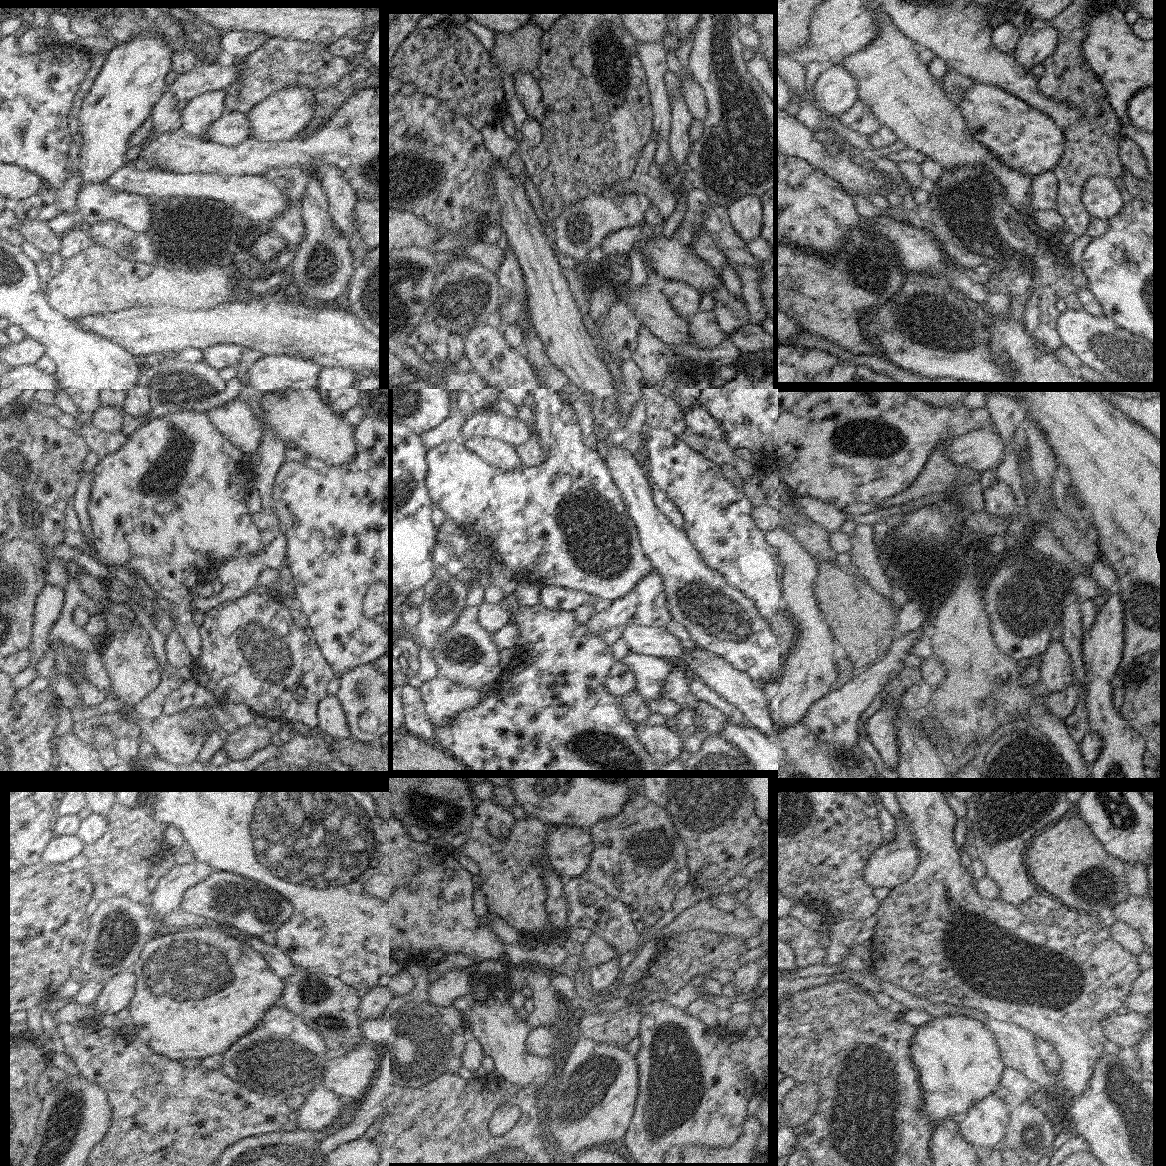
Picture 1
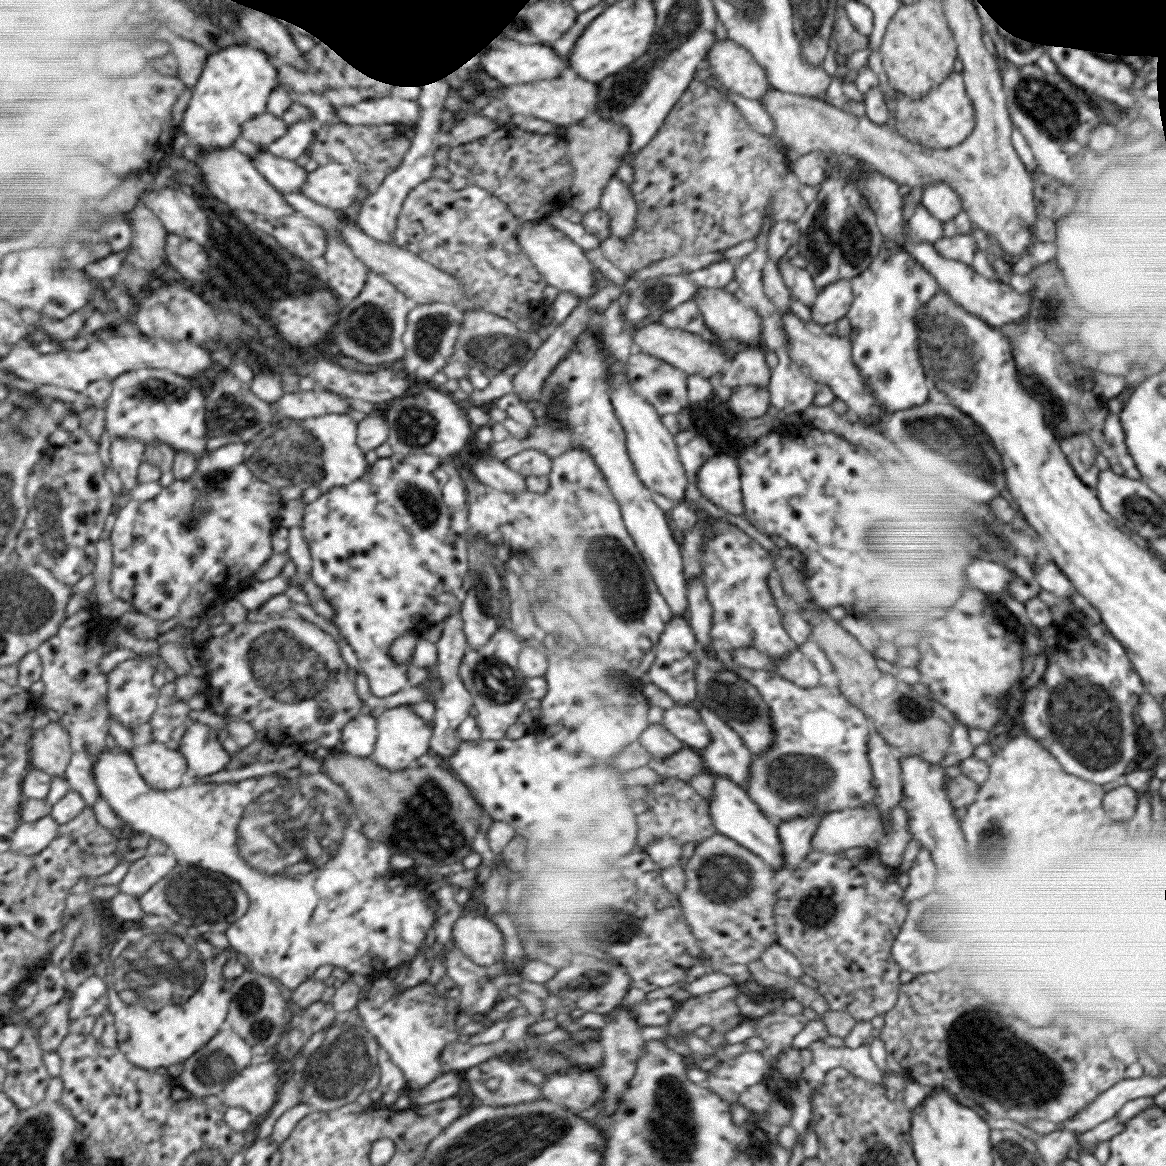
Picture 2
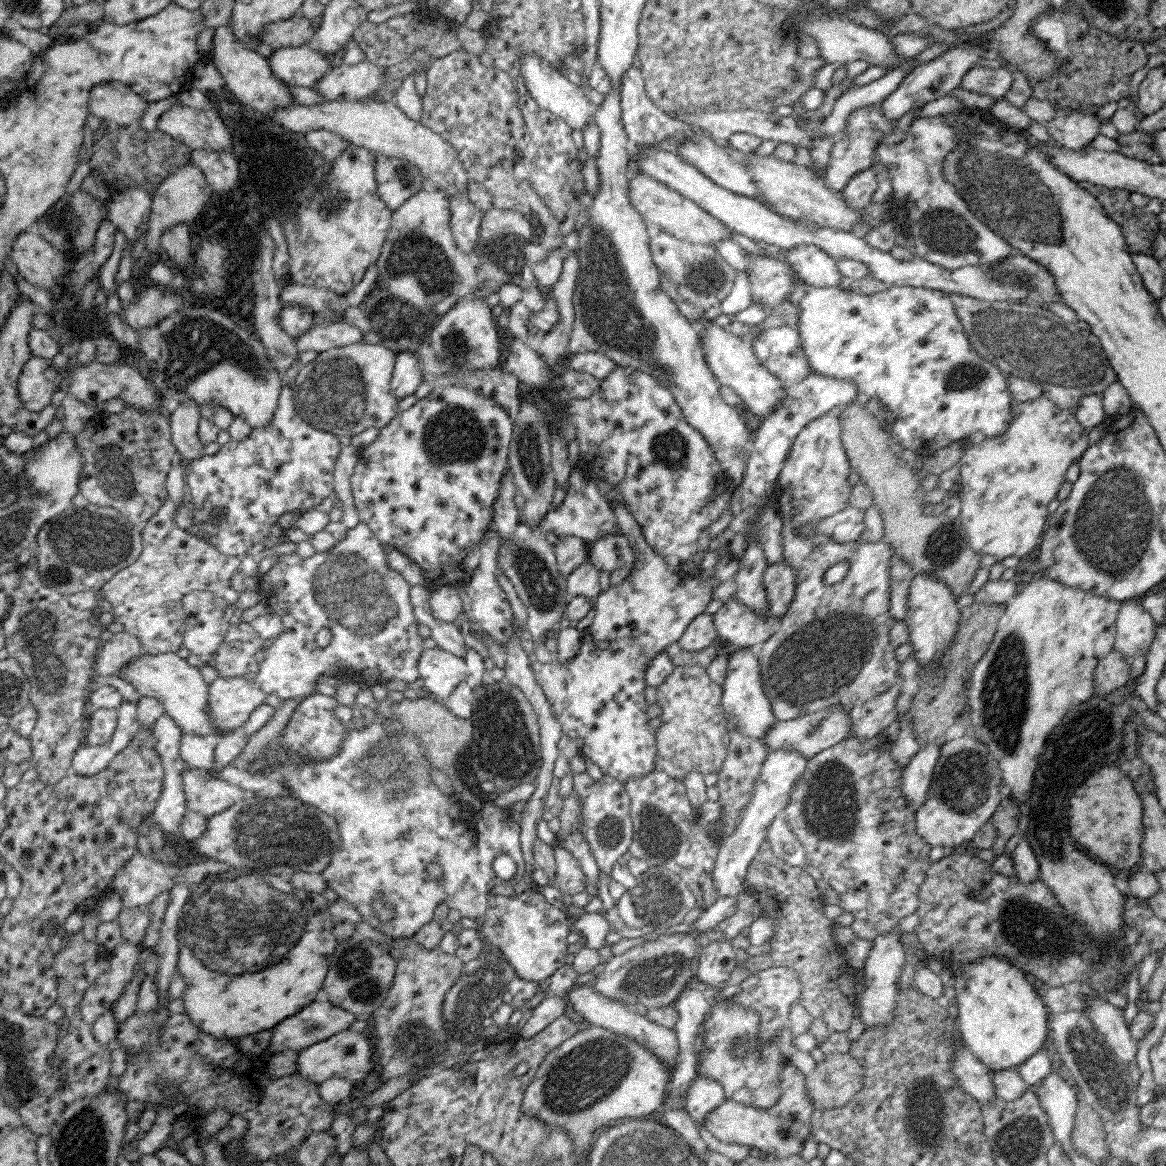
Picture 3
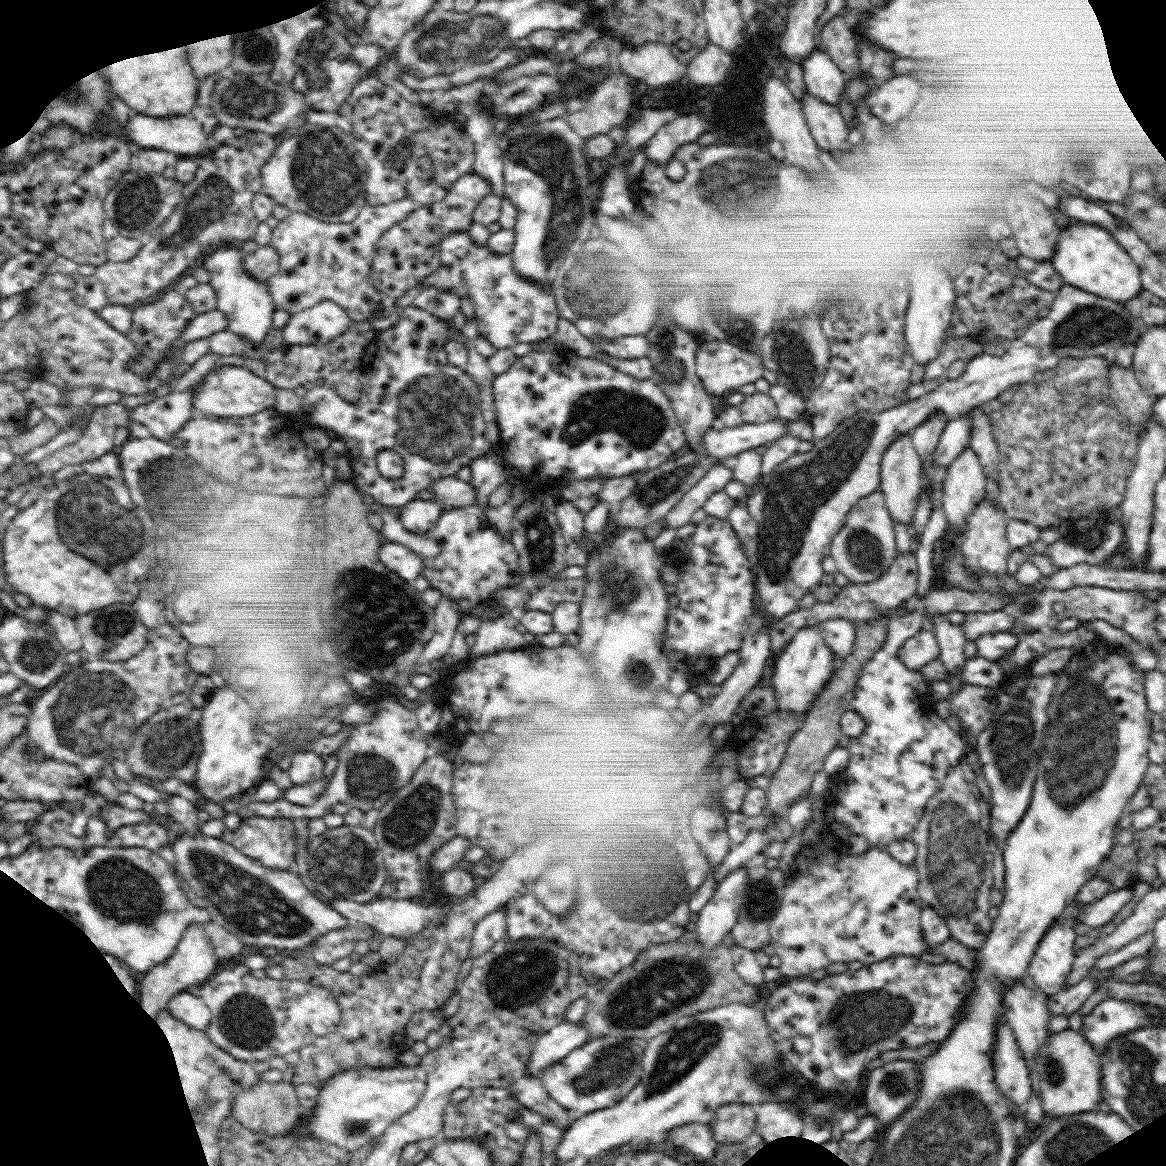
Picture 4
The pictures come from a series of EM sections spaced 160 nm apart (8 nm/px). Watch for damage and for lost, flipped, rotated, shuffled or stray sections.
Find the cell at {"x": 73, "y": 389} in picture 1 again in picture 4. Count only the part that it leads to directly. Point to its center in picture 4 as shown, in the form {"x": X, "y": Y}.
{"x": 408, "y": 254}

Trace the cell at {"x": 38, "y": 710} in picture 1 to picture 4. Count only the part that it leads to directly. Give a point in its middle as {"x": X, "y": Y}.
{"x": 215, "y": 208}

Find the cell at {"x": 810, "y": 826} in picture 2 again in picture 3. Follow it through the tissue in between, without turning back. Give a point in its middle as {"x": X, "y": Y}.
{"x": 772, "y": 792}

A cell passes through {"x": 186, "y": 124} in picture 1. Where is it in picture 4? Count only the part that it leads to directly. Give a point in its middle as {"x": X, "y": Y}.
{"x": 890, "y": 103}

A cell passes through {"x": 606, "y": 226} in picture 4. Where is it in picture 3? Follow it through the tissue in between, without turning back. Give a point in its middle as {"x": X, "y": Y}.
{"x": 321, "y": 337}

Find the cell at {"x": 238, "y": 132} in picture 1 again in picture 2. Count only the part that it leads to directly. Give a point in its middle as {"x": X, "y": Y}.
{"x": 284, "y": 175}

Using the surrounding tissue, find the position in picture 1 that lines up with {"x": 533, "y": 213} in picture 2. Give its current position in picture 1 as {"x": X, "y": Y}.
{"x": 472, "y": 122}

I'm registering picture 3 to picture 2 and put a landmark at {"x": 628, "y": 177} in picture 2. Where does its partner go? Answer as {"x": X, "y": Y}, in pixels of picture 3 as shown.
{"x": 632, "y": 38}

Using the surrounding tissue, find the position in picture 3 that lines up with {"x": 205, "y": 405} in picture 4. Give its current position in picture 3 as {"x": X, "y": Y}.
{"x": 207, "y": 752}

